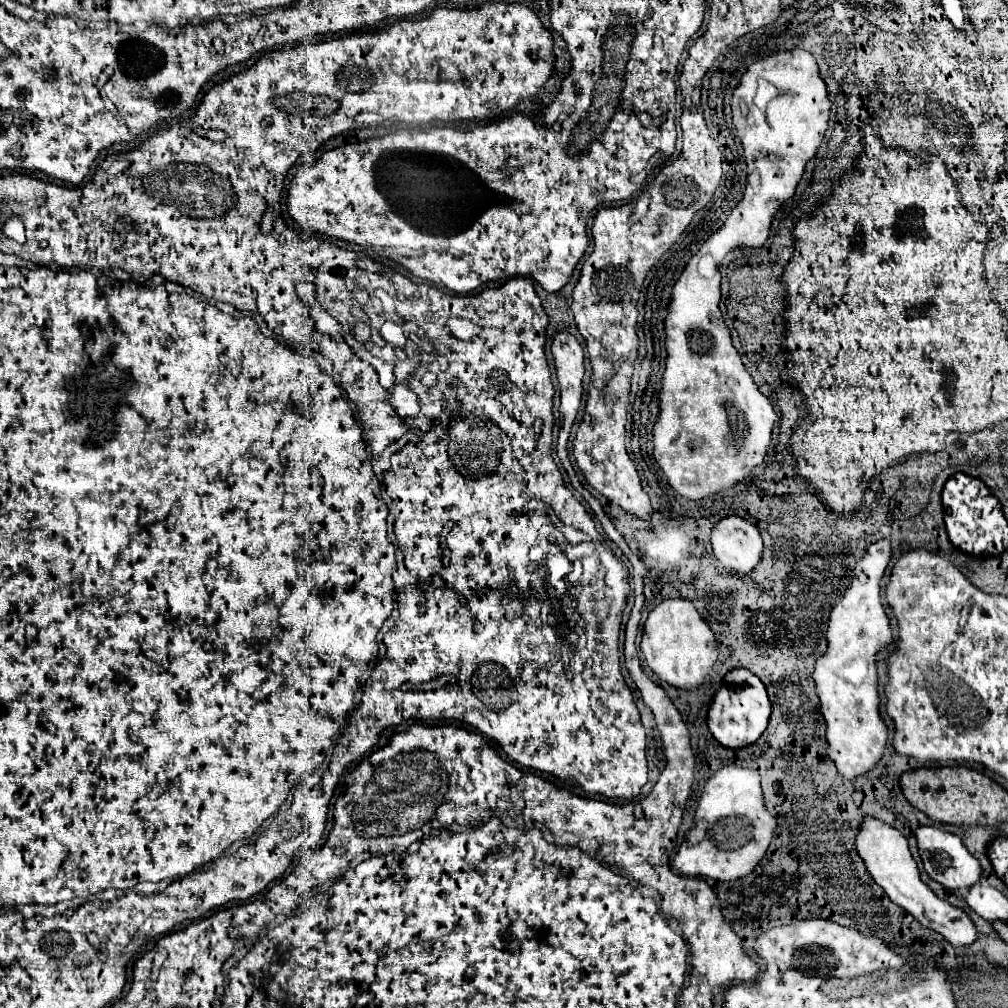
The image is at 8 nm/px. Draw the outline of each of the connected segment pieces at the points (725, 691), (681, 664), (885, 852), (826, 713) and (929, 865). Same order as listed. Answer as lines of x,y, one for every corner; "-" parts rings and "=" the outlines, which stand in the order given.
736,668
724,676
722,686
714,696
714,702
708,710
708,726
710,726
712,736
720,744
744,748
748,744
754,744
764,734
764,730
768,728
770,710
772,706
770,706
766,686
762,684
762,680
754,676
750,670
=
672,598
660,602
644,622
640,650
648,668
666,684
678,690
698,690
718,658
718,642
710,626
702,620
694,604
=
866,816
860,832
856,834
856,850
862,856
866,870
884,888
884,892
890,896
890,900
894,904
898,904
900,908
904,908
906,912
910,912
922,926
942,934
952,946
970,946
978,940
978,930
976,930
974,922
970,920
970,916
962,908
950,904
948,900
938,898
920,880
920,872
910,854
908,840
896,828
884,824
882,820
=
878,540
868,546
866,556
854,566
854,578
850,586
830,614
826,630
828,650
816,662
814,670
820,710
828,724
828,756
848,782
868,774
880,762
888,742
888,726
880,716
878,654
894,642
890,620
882,604
880,586
890,558
890,540
=
918,826
916,840
918,840
918,850
920,850
924,870
928,872
928,876
932,880
940,882
944,888
964,894
974,884
978,884
982,880
980,862
966,850
960,836
956,836
952,832
946,832
946,830
940,830
940,828
934,828
934,826

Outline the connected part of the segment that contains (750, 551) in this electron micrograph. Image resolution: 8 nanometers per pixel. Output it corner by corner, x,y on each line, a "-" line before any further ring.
728,516
720,520
710,540
716,558
724,568
748,574
762,562
762,536
756,526
740,516

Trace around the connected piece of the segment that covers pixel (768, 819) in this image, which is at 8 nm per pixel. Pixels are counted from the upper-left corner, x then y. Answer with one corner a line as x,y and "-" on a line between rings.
724,766
704,786
698,800
698,818
708,820
706,838
694,846
680,846
674,856
674,868
682,876
736,880
748,876
764,858
776,832
776,818
766,810
760,776
756,770
740,766

